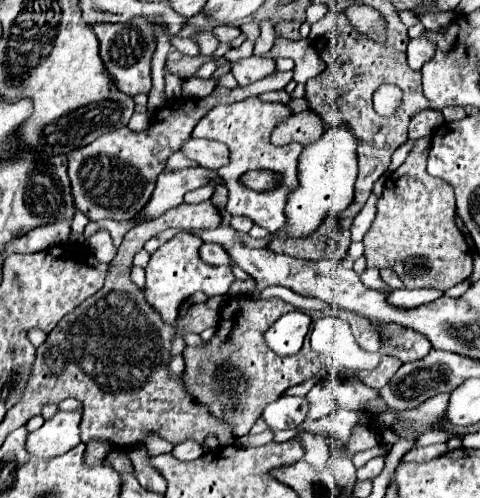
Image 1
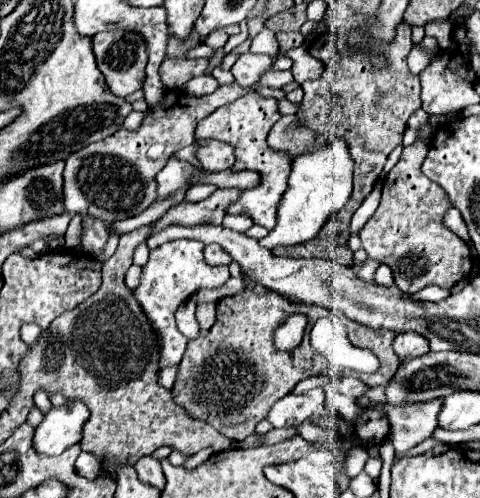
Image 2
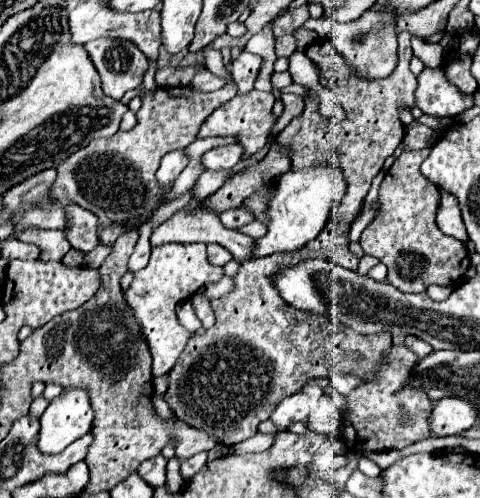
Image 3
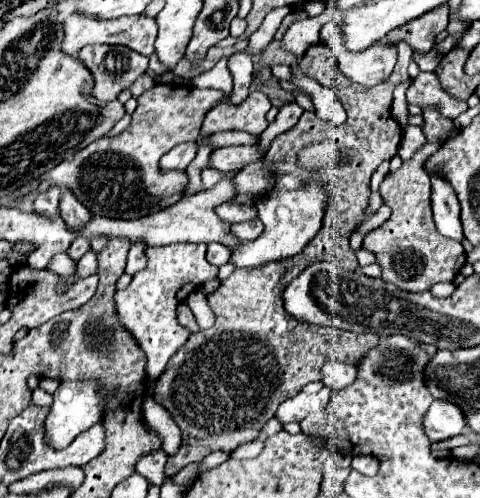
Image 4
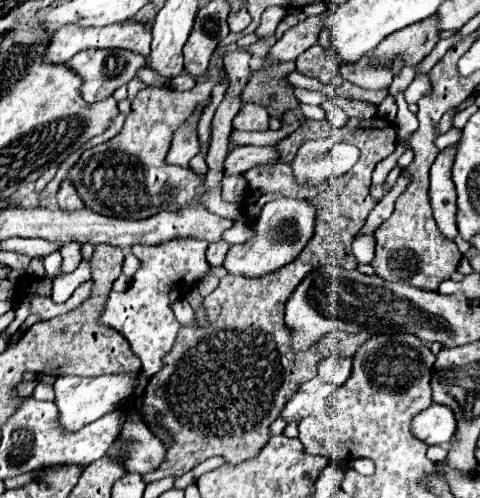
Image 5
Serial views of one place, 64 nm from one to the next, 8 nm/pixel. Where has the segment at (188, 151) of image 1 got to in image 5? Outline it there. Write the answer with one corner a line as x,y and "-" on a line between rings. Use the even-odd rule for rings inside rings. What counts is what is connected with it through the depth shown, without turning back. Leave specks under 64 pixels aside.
236,146
230,148
224,158
224,172
226,174
244,174
246,170
274,162
278,158
272,146

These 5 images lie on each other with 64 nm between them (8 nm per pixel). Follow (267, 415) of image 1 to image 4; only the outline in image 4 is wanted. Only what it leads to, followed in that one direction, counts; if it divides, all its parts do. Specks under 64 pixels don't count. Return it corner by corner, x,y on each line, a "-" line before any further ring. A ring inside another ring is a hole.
302,390
302,392
298,392
296,396
284,400
284,402
278,406
276,420
278,420
280,424
300,422
300,420
304,420
310,412
312,412
312,396

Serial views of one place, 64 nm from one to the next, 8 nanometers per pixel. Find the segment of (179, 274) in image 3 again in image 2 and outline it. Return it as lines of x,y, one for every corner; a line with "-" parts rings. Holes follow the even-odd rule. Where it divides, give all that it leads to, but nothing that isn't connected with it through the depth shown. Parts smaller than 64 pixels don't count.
172,240
156,250
150,252
148,264
142,268
140,286
134,290
136,300
140,300
140,306
144,312
148,312
148,318
154,322
154,328
160,332
160,366
166,368
170,364
178,364
182,360
186,338
180,334
174,322
174,314
182,302
186,302
194,292
198,290
216,290
226,284
230,278
228,266
208,266
202,256
204,244
196,240

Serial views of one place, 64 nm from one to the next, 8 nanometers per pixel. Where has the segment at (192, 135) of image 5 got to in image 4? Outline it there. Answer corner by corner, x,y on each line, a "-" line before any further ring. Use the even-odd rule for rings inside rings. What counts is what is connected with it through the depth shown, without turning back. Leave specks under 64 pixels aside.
196,142
192,144
178,144
176,148
172,148
170,152
166,152
160,160
160,168
162,172
172,172
172,170
186,170
186,166
194,160
196,156

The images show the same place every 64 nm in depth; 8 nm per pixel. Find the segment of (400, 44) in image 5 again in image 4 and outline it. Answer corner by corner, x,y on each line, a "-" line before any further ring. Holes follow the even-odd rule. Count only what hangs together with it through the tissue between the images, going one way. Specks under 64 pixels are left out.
448,4
436,6
432,12
426,12
424,16
420,16
416,20
410,20
408,24
388,32
386,40
392,42
392,44
398,44
400,40
404,40
414,50
426,52
426,50
430,50
434,46
434,38
442,30
446,30
446,26
448,26
448,12
450,12

